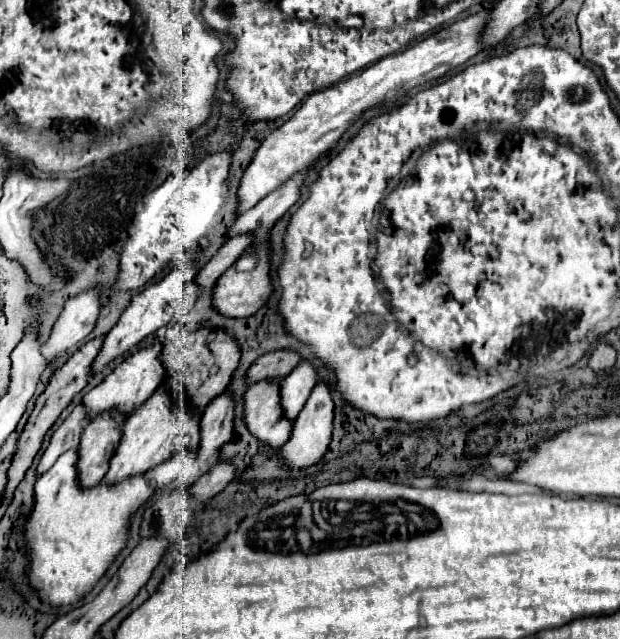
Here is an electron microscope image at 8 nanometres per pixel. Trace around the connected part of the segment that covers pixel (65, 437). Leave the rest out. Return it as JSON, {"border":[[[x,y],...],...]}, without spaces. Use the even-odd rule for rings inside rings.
{"border":[[[75,406],[73,412],[69,414],[69,418],[55,430],[47,450],[41,454],[41,460],[37,464],[37,476],[43,476],[55,462],[55,458],[67,450],[73,450],[79,446],[79,434],[83,432],[85,426],[85,408],[83,406]]]}

